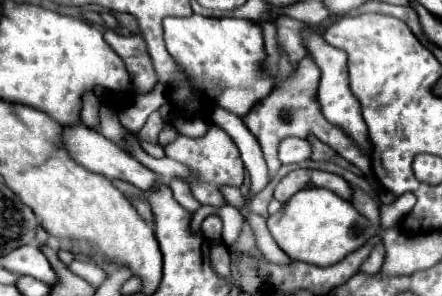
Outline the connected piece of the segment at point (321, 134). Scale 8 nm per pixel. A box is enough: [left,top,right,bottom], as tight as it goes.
[244,58,372,178]

